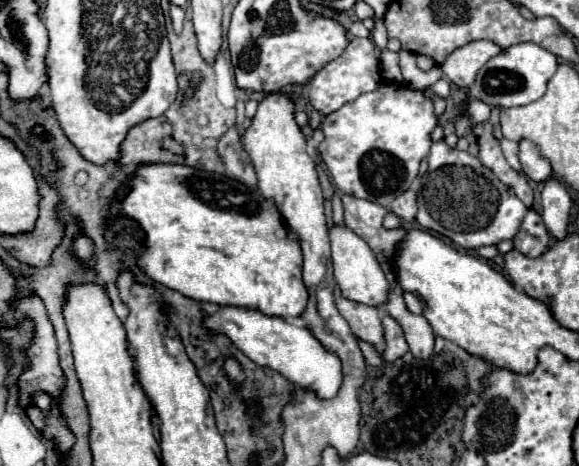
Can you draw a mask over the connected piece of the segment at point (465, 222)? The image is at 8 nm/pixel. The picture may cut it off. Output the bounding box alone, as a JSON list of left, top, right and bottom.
[416,141,526,249]

